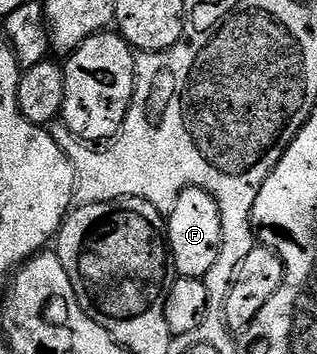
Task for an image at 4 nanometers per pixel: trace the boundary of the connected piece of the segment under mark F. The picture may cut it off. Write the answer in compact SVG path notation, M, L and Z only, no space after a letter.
M199 188L184 189L176 198L173 208L168 213L168 219L166 220L166 238L170 250L173 271L179 277L187 276L193 280L205 278L208 270L212 270L212 266L216 266L216 258L220 254L220 246L222 245L220 210L218 209L218 203L212 198L212 194L208 194Z

